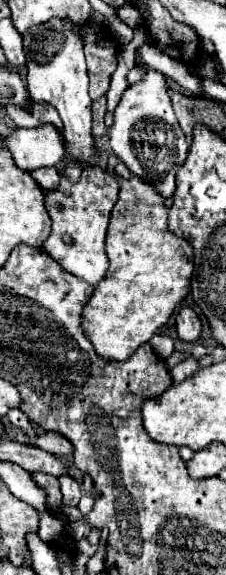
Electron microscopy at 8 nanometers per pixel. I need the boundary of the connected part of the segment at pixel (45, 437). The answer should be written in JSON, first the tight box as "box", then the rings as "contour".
{"box":[34,432,72,456],"contour":[[[44,432],[44,434],[40,434],[36,438],[34,446],[42,448],[46,452],[52,452],[56,456],[72,456],[72,444],[62,434],[56,434],[56,432]]]}

